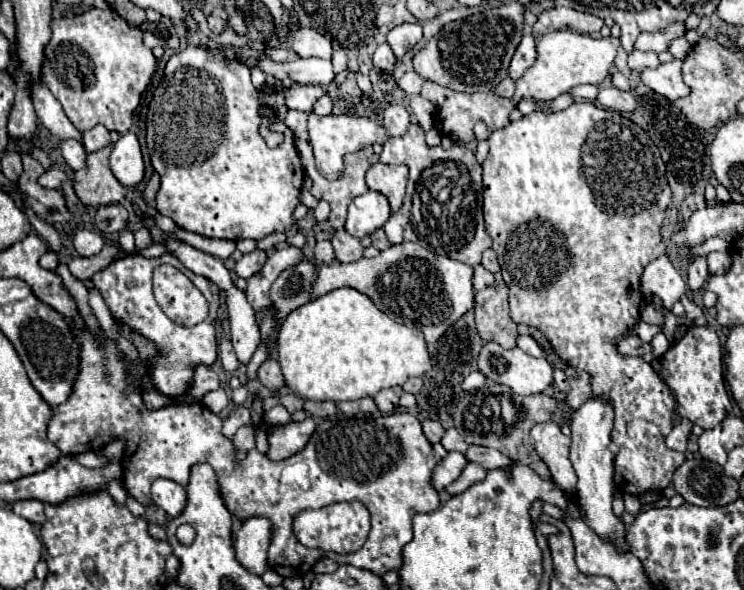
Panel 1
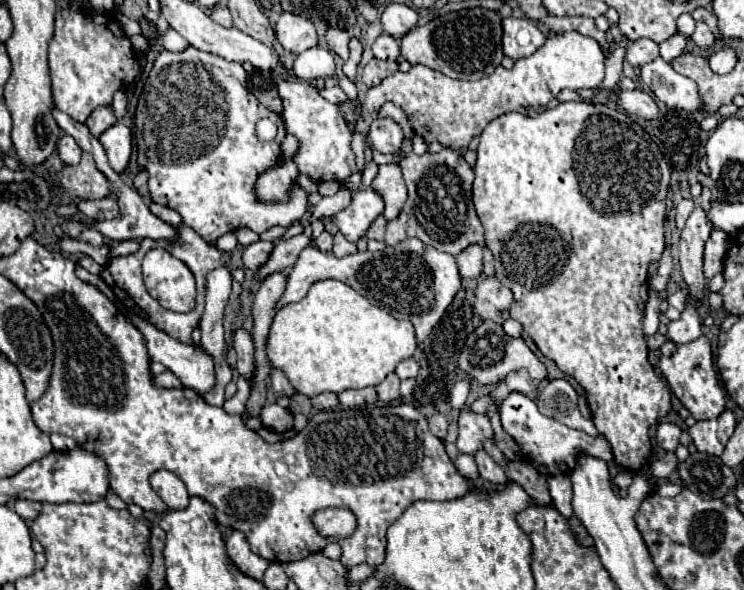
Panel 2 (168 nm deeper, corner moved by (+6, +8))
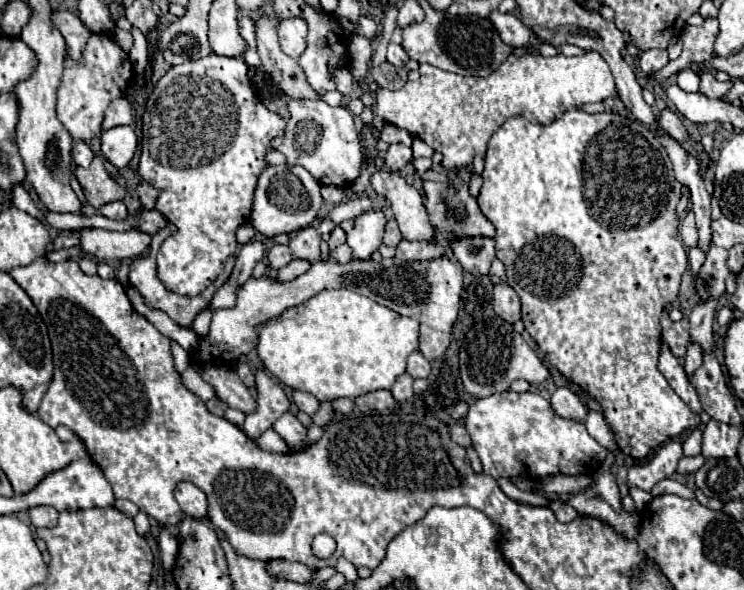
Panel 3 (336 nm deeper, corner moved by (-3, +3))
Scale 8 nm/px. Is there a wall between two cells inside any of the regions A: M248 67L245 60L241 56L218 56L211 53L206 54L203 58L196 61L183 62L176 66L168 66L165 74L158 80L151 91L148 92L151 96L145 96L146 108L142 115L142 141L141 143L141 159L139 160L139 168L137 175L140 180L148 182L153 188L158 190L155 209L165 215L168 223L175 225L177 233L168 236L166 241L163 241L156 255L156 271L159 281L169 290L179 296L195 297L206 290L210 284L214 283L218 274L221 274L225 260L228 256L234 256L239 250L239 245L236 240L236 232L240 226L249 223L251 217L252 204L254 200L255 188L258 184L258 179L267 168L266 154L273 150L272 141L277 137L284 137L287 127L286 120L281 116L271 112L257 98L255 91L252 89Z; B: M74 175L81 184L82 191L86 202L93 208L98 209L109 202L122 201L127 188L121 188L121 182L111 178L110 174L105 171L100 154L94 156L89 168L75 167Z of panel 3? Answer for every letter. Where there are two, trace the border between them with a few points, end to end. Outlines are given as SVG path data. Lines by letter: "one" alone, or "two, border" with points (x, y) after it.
A: one
B: one

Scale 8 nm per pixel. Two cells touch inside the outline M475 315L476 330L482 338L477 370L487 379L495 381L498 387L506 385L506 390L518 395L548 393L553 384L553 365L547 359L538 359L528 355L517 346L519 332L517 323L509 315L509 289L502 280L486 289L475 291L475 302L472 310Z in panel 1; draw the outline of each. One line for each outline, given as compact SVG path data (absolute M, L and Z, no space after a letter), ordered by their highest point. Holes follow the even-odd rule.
M496 280L495 284L486 289L475 291L472 312L483 344L494 342L504 349L517 347L518 326L510 318L509 289L502 280Z
M494 342L483 344L478 357L477 370L483 373L487 379L495 381L498 387L501 388L501 385L506 385L508 387L506 390L521 396L548 393L553 384L553 365L547 359L538 359L528 355L518 346L504 349Z

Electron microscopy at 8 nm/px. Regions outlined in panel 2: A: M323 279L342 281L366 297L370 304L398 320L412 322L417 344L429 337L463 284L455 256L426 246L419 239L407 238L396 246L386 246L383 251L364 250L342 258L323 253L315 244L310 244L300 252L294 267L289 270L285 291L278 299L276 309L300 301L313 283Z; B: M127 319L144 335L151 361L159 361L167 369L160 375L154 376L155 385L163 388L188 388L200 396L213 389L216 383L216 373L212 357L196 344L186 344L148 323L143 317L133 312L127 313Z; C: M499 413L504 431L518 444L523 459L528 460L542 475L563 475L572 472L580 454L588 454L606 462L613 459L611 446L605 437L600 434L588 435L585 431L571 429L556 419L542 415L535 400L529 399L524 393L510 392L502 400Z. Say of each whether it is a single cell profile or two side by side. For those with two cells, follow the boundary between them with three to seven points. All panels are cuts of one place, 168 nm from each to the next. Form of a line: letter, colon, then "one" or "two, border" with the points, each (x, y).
A: one
B: two, border (167, 369), (171, 370), (179, 378), (183, 387)
C: one

